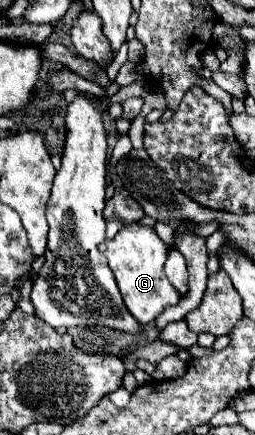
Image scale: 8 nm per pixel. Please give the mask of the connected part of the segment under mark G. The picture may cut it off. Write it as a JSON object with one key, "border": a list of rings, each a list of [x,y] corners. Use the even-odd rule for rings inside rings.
{"border":[[[129,224],[123,226],[113,240],[105,240],[99,250],[107,256],[109,268],[117,280],[117,286],[121,290],[123,302],[127,310],[135,316],[139,324],[153,322],[167,306],[173,306],[179,302],[179,292],[175,286],[167,280],[163,272],[163,264],[167,260],[167,248],[159,240],[153,228],[141,226],[141,224]]]}

